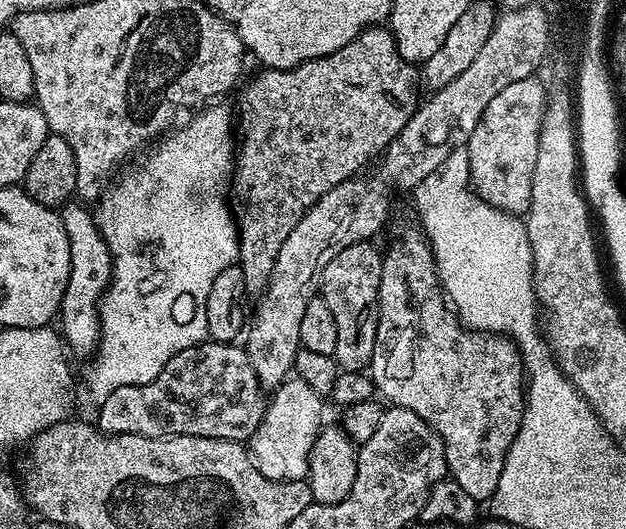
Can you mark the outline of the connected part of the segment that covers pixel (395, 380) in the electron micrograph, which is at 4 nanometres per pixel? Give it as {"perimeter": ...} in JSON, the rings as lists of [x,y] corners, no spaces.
{"perimeter":[[[419,228],[398,230],[382,256],[378,335],[370,366],[375,392],[385,402],[398,408],[408,408],[420,416],[444,444],[447,476],[456,481],[470,499],[478,503],[491,502],[502,475],[504,460],[518,435],[524,414],[526,370],[520,349],[507,335],[477,333],[461,325],[460,318],[450,308],[440,288],[432,247]]]}

